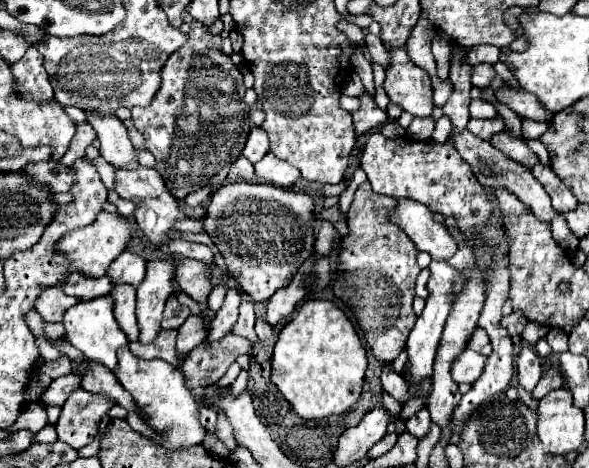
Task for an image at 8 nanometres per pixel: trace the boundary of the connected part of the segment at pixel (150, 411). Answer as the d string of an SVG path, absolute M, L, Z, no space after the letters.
M126 345L118 349L118 365L112 373L116 375L120 385L128 393L132 393L132 397L138 403L138 409L150 417L150 421L146 423L162 431L160 435L162 447L180 449L180 447L200 445L204 441L206 431L198 421L198 411L196 411L198 403L192 399L192 393L186 389L184 377L178 367L168 365L166 361L160 361L160 359L154 359L154 361L140 359Z

